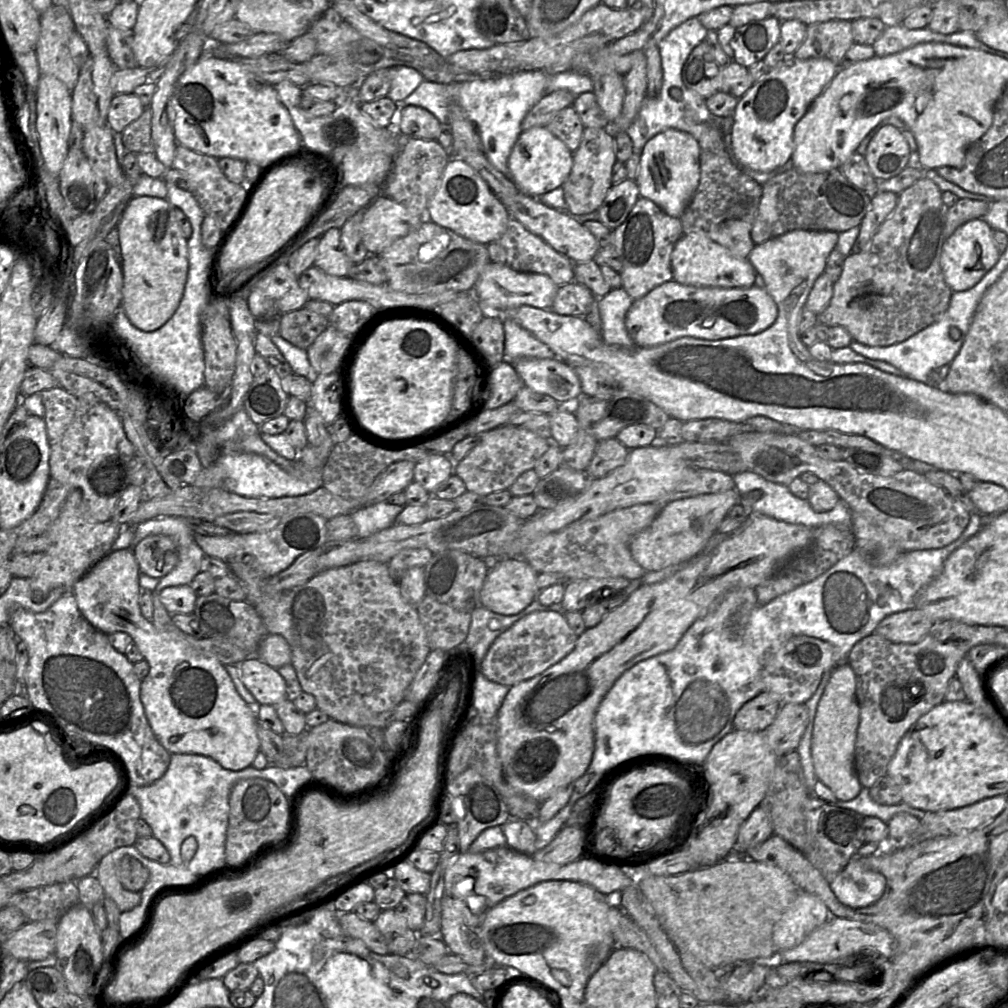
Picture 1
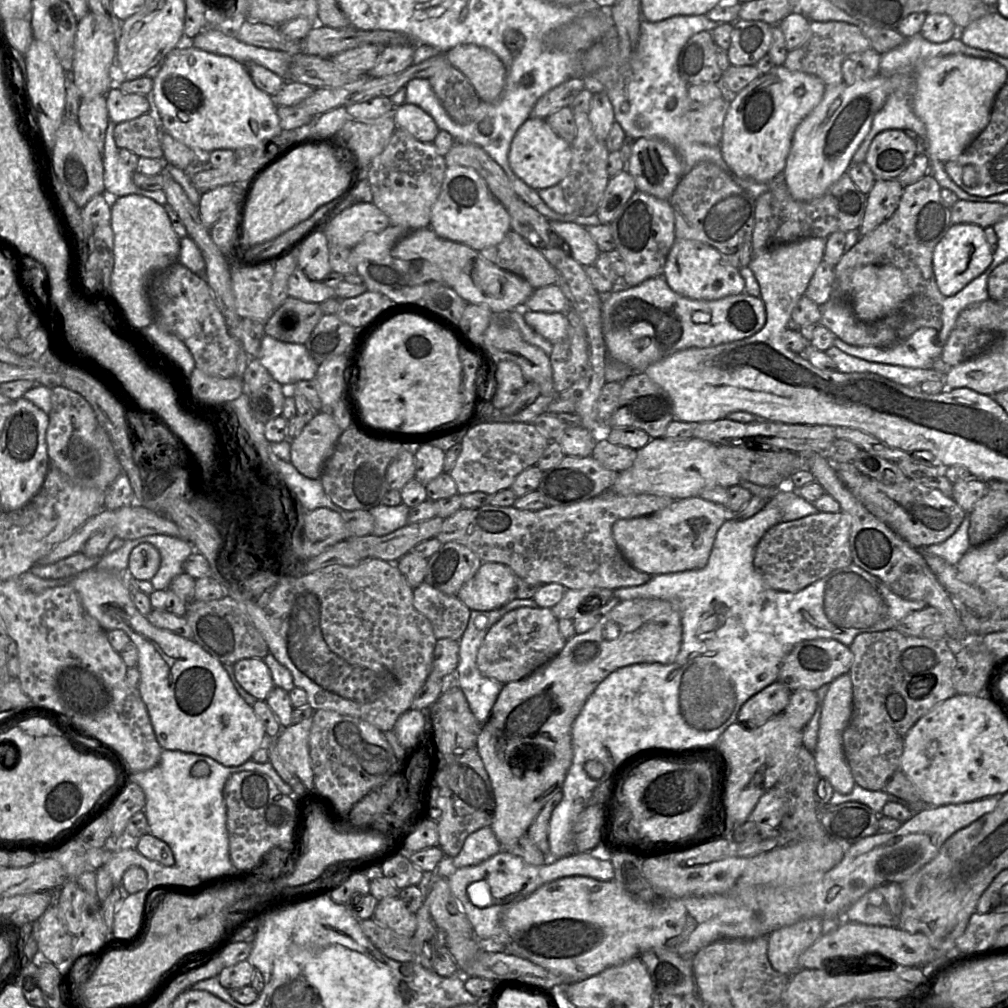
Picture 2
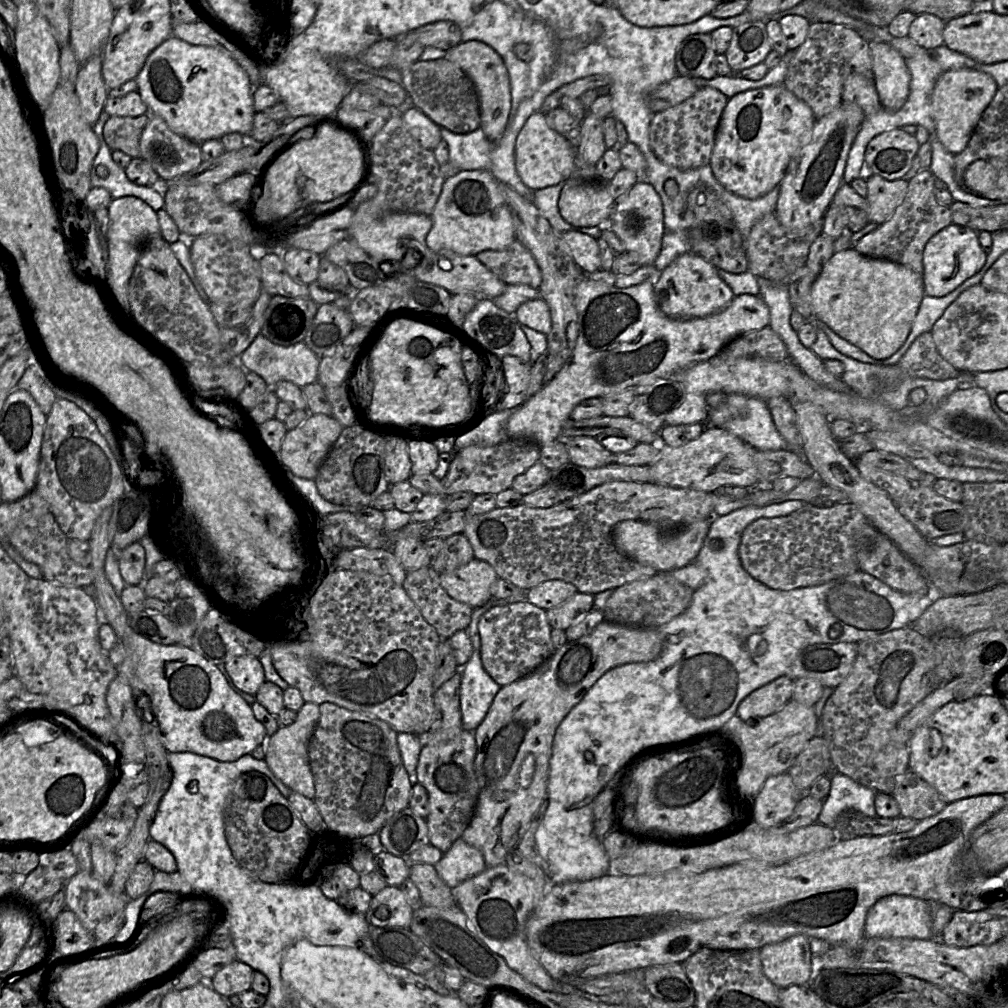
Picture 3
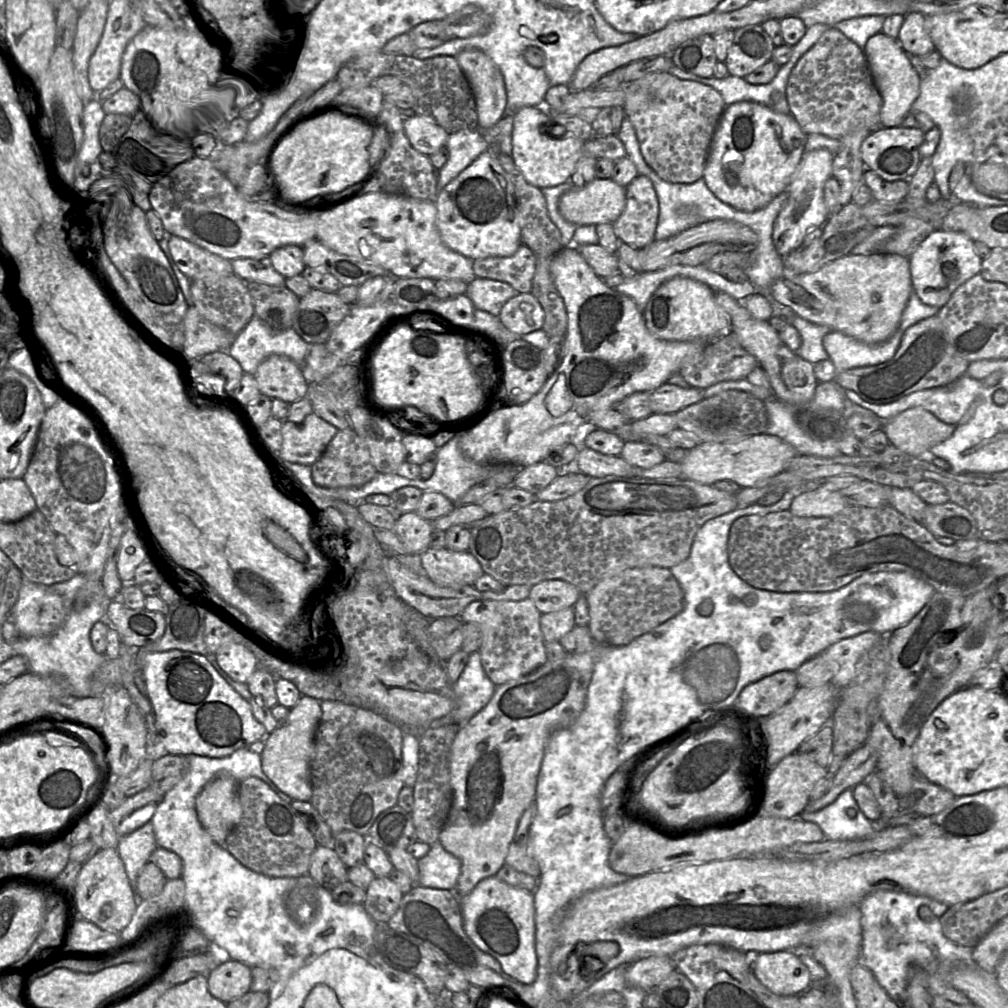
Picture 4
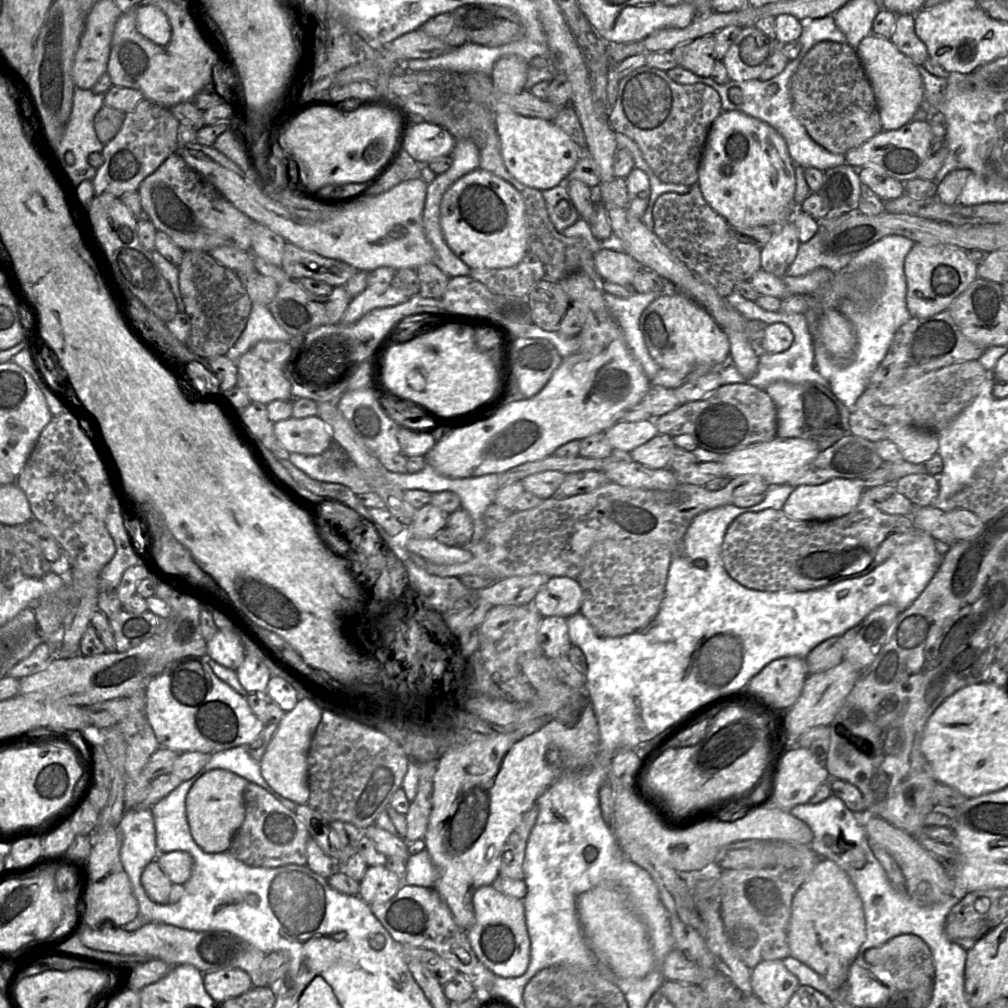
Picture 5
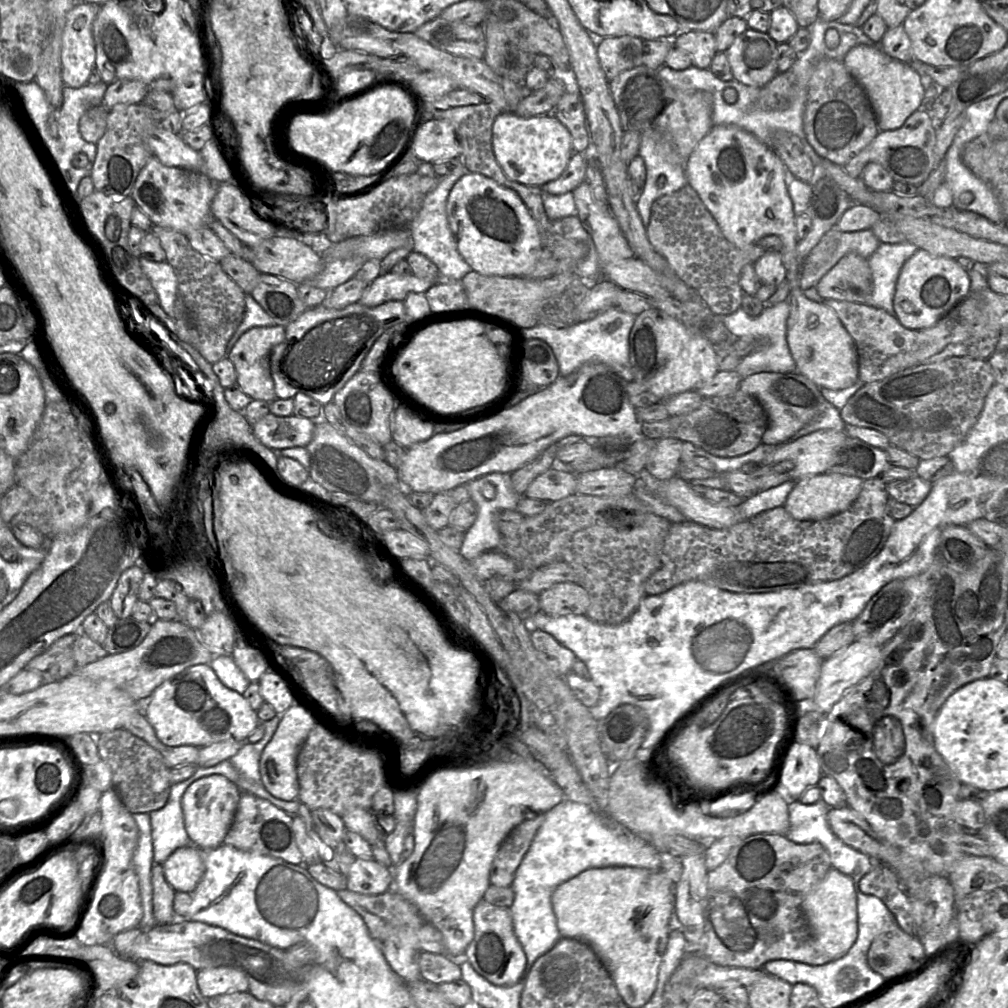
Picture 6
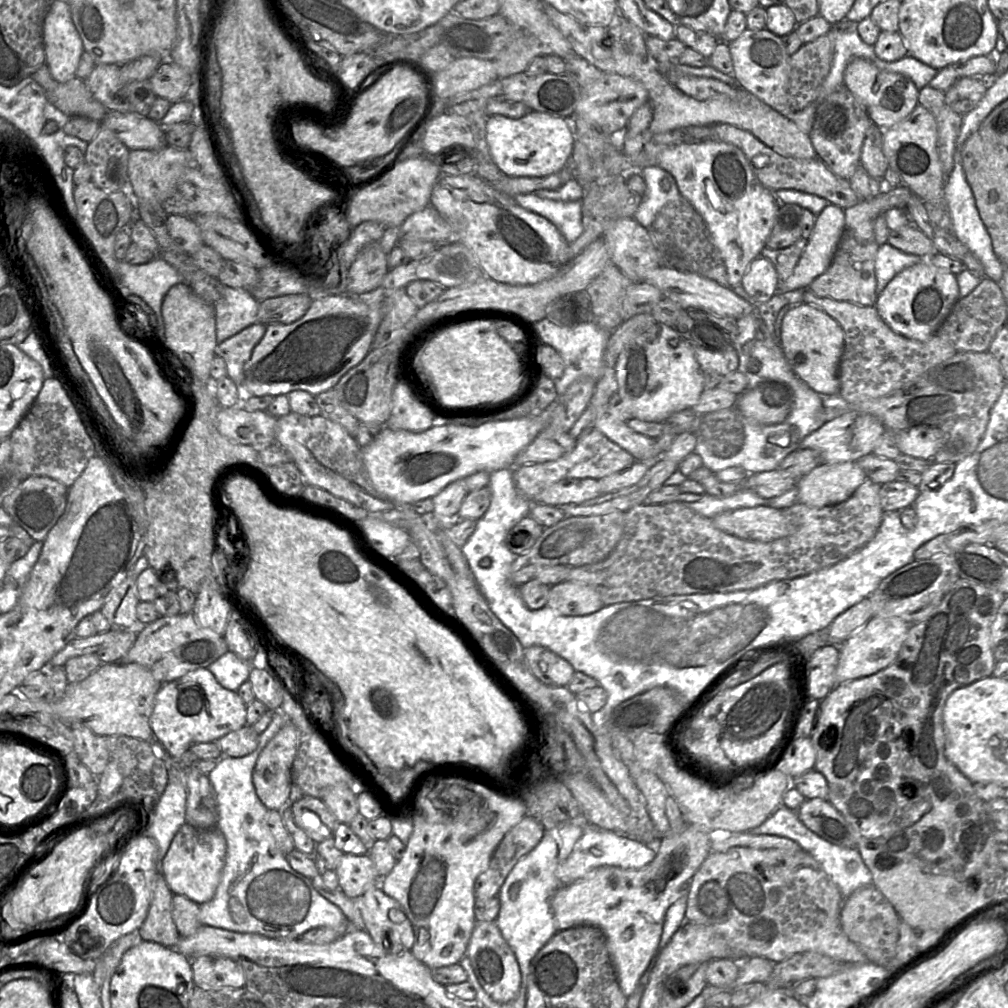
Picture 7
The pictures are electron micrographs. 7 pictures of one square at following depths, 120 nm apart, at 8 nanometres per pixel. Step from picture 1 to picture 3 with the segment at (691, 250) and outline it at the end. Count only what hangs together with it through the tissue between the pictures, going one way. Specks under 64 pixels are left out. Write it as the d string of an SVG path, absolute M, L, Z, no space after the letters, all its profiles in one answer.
M695 253L676 258L654 278L654 300L660 312L674 318L698 318L717 313L735 297L728 284L720 277L718 268Z

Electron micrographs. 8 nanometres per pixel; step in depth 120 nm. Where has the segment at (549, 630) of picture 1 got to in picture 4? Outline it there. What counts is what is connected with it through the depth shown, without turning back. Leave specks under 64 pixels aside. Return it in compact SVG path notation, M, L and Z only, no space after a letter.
M530 598L473 601L461 613L463 623L475 623L481 630L482 666L496 686L527 675L547 662L545 639L540 628L541 615Z

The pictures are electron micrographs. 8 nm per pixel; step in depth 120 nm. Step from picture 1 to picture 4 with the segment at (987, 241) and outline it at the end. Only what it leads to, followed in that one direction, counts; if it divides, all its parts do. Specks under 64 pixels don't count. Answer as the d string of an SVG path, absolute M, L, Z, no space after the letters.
M935 230L923 240L909 257L911 280L920 300L942 308L954 291L981 271L982 259L975 252L974 241L962 232Z

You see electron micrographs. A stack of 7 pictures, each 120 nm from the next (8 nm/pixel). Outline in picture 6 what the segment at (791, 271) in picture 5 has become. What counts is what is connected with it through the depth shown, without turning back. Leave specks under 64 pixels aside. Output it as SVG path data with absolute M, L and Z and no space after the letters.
M832 227L803 260L801 290L815 288L821 278L846 254L855 253L868 259L879 244L871 229L841 232Z

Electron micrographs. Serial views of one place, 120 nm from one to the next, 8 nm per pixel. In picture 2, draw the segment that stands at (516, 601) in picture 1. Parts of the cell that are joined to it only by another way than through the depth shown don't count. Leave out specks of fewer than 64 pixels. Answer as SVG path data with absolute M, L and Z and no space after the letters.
M484 562L476 574L460 588L456 597L470 610L495 610L516 599L515 587L518 579L512 569L504 564Z

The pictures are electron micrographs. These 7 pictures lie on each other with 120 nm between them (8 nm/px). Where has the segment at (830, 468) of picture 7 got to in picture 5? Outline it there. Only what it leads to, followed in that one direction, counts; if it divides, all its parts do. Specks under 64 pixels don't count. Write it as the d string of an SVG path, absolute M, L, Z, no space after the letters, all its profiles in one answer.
M834 478L818 485L799 485L782 510L792 520L832 520L853 511L863 492L861 479Z

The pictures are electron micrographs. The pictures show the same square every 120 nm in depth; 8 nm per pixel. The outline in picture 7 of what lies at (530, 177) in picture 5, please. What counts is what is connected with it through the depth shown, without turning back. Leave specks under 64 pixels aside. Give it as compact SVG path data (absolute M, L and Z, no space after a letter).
M535 111L519 119L489 117L486 138L494 163L509 177L545 177L558 173L568 165L575 140L569 120Z

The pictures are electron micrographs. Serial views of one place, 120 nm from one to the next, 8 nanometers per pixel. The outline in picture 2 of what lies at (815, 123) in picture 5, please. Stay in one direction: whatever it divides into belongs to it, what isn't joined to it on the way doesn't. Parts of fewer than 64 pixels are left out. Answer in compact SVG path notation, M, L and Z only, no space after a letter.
M811 22L810 36L805 44L789 51L783 66L790 71L798 71L820 78L828 86L843 82L842 63L845 58L856 52L870 49L870 42L859 26L846 22Z

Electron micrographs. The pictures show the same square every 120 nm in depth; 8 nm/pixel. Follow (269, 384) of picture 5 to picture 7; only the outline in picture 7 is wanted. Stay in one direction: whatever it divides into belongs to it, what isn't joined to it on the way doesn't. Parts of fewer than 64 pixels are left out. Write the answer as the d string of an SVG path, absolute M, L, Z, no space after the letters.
M254 323L232 337L218 343L215 356L221 357L227 368L227 376L236 384L242 382L243 369L254 347L266 332L266 325Z

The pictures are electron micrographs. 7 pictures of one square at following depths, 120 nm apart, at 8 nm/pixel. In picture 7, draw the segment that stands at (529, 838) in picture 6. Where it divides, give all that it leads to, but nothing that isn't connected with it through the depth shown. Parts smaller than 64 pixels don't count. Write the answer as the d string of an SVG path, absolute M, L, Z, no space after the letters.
M528 815L510 829L494 851L488 868L475 881L476 899L497 896L518 860L534 849L544 834L544 827Z

